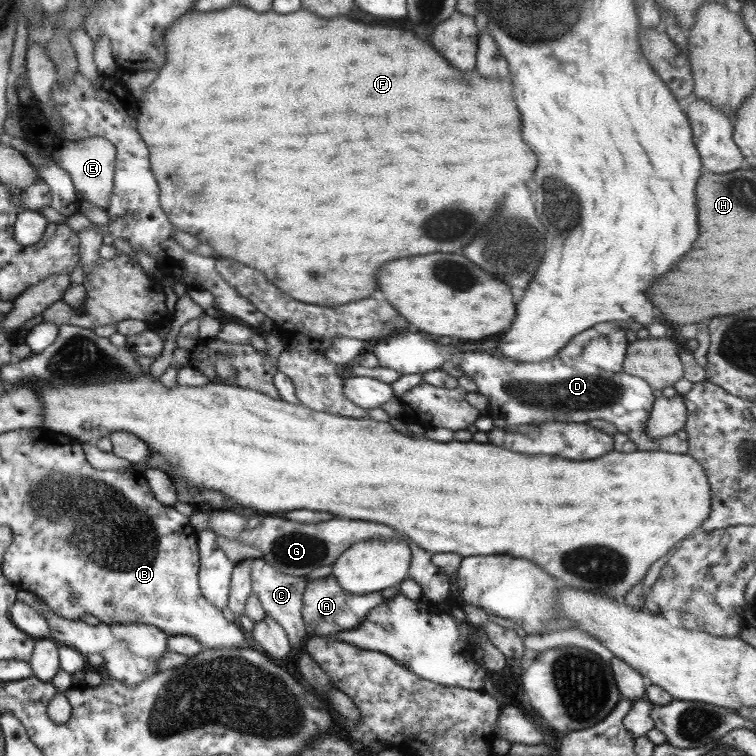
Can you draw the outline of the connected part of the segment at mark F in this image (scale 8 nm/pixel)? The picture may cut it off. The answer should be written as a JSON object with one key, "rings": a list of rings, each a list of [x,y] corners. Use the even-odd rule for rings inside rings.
{"rings":[[[231,6],[217,12],[190,10],[183,14],[164,31],[163,45],[167,62],[163,64],[161,74],[145,88],[145,94],[137,100],[133,119],[137,123],[135,129],[141,141],[149,148],[149,166],[151,172],[155,172],[153,176],[159,186],[161,210],[173,227],[191,234],[199,243],[209,244],[214,250],[214,256],[233,259],[249,268],[255,268],[275,288],[293,299],[305,304],[341,306],[369,298],[377,290],[375,274],[385,262],[429,252],[453,252],[467,246],[477,236],[477,232],[481,232],[481,228],[485,228],[485,224],[489,224],[489,220],[497,214],[497,208],[509,188],[525,184],[529,190],[535,190],[531,176],[537,160],[521,140],[521,122],[513,100],[510,75],[509,78],[490,80],[480,76],[475,69],[473,72],[459,72],[451,68],[429,44],[415,38],[415,34],[409,30],[383,26],[373,26],[371,30],[371,26],[351,22],[345,16],[337,16],[327,22],[303,10],[301,8],[299,12],[291,14],[257,14],[243,6]],[[463,114],[467,116],[467,122],[461,118]]]}

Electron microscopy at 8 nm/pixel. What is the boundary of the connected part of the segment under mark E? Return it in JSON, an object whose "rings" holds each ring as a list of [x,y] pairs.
{"rings":[[[91,137],[77,142],[62,142],[51,151],[51,157],[71,178],[79,199],[105,211],[107,198],[113,190],[115,148],[100,137]]]}

